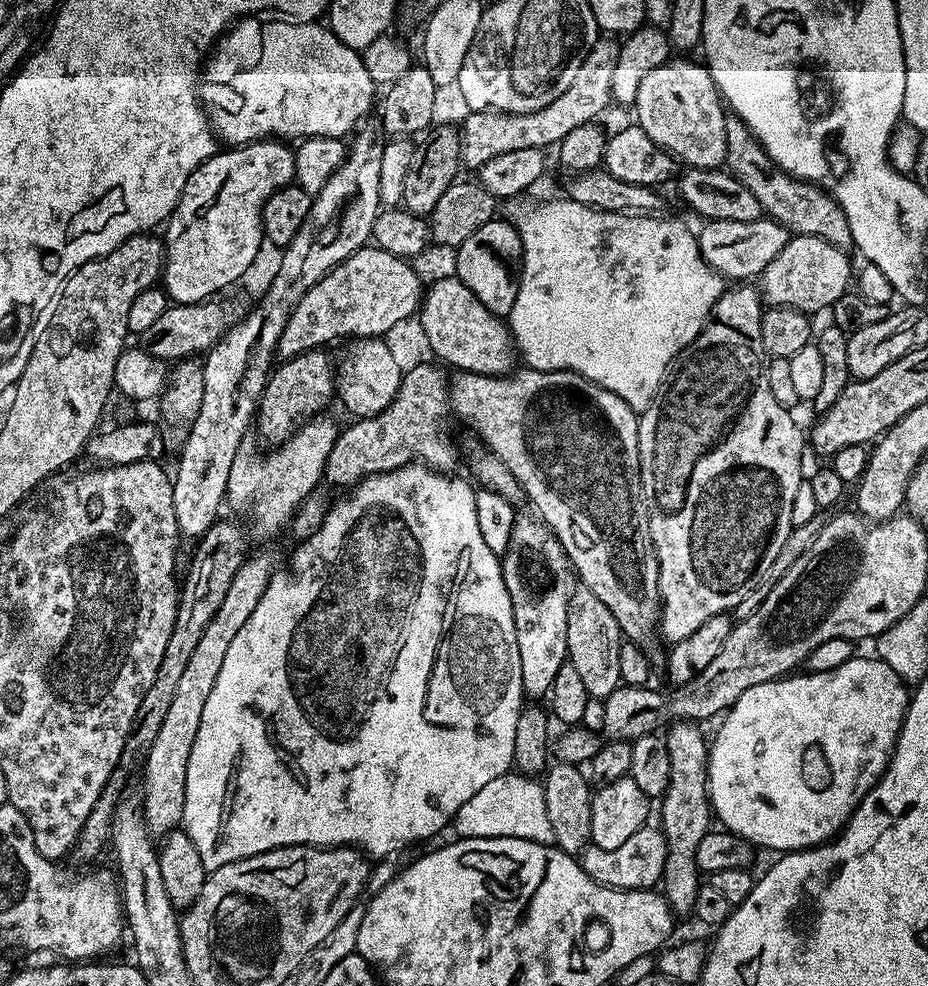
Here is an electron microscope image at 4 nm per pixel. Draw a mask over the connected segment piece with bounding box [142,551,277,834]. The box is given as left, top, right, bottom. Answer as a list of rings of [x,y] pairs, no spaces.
[[[253,551],[244,565],[234,574],[234,582],[230,582],[230,591],[222,606],[218,606],[214,618],[210,618],[210,626],[202,633],[198,646],[182,673],[174,698],[170,702],[170,710],[162,727],[158,729],[158,738],[148,748],[143,757],[144,792],[142,791],[142,807],[144,820],[148,823],[148,831],[152,834],[167,834],[184,819],[184,794],[186,792],[186,766],[190,762],[190,750],[194,746],[194,738],[198,734],[198,726],[202,720],[202,709],[206,707],[206,698],[210,698],[210,690],[214,690],[214,682],[218,682],[218,673],[222,670],[222,661],[226,659],[226,650],[230,642],[242,626],[246,626],[246,618],[254,614],[254,606],[262,602],[262,594],[266,594],[266,586],[277,567],[276,560],[268,552]]]

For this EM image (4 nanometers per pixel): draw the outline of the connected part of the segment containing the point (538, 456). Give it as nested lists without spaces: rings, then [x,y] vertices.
[[[527,366],[521,367],[521,369],[521,372],[516,370],[507,376],[487,376],[486,374],[457,371],[451,377],[448,385],[451,411],[455,415],[457,412],[466,423],[473,424],[477,434],[481,436],[477,437],[483,441],[488,451],[493,452],[498,458],[502,458],[507,469],[514,474],[527,502],[529,500],[536,507],[535,515],[548,525],[548,529],[556,535],[558,543],[564,547],[564,552],[568,555],[568,561],[572,563],[579,583],[592,590],[595,597],[614,614],[620,630],[629,641],[635,641],[640,646],[647,646],[646,644],[654,638],[657,639],[658,636],[660,583],[658,582],[658,558],[654,550],[654,542],[650,538],[648,509],[640,491],[640,451],[638,450],[640,422],[638,414],[633,408],[626,406],[626,402],[622,398],[618,398],[618,394],[606,390],[600,384],[595,384],[593,380],[587,380],[578,372],[543,372]]]

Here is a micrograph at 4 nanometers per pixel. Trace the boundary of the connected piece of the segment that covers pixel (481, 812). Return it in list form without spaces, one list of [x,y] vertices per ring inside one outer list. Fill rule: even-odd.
[[[507,772],[486,782],[474,797],[458,810],[452,830],[459,839],[468,838],[522,838],[539,844],[555,843],[554,830],[546,815],[546,798],[543,783],[521,773]]]

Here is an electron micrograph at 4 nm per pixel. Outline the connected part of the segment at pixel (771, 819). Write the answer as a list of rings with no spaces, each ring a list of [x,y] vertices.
[[[853,655],[852,660],[842,662],[842,666],[838,666],[838,670],[805,671],[804,676],[789,674],[778,680],[750,686],[750,690],[746,690],[746,694],[742,694],[738,698],[738,702],[734,702],[731,708],[723,713],[722,719],[719,721],[719,723],[721,722],[720,729],[717,730],[716,737],[711,737],[708,746],[708,798],[712,801],[715,819],[719,823],[721,820],[724,823],[721,825],[727,831],[733,832],[735,836],[741,836],[743,840],[748,841],[757,849],[773,848],[776,854],[783,854],[829,843],[847,824],[854,814],[854,810],[862,802],[864,795],[875,786],[882,773],[888,769],[888,763],[892,757],[892,751],[896,748],[896,739],[900,733],[910,699],[910,688],[903,678],[896,674],[886,662],[869,656]]]

